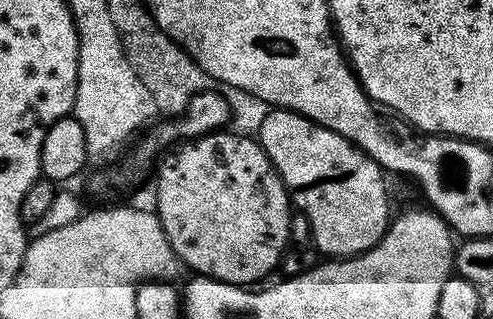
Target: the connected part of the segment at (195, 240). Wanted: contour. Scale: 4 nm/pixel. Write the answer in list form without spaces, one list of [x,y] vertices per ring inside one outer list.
[[[220,130],[198,138],[188,139],[180,143],[176,152],[171,152],[163,160],[159,168],[159,177],[155,180],[155,205],[154,211],[159,217],[161,226],[173,246],[173,250],[179,255],[180,261],[192,268],[192,273],[201,276],[210,276],[212,280],[220,280],[223,284],[237,284],[240,286],[251,286],[254,280],[263,280],[271,271],[280,267],[283,252],[287,248],[287,241],[291,238],[291,217],[293,205],[289,199],[289,189],[283,183],[278,172],[276,172],[271,159],[265,154],[265,150],[259,144],[258,139],[250,135],[236,135],[231,130]]]

